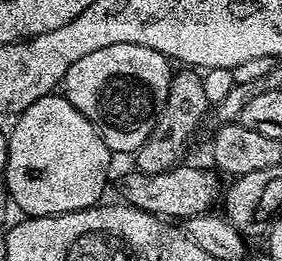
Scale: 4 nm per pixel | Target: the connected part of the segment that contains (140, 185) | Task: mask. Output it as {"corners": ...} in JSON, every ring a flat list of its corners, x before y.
{"corners":[[183,163,159,173,126,173,118,181,118,189,122,192,121,200,140,211,163,219,185,219,209,213,215,208,217,201,219,204,224,185,223,182,218,182,217,176,219,174,213,168,201,169,198,165]]}

